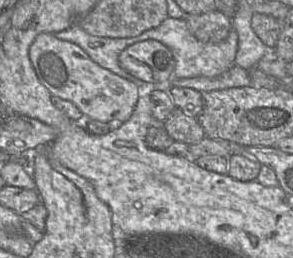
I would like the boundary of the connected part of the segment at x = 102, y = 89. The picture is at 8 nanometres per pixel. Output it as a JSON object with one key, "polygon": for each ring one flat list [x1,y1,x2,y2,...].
{"polygon":[[41,33,30,45,29,58,51,95,74,103,85,116,106,123,124,123,132,116,139,100,138,86,98,65,78,45]]}

